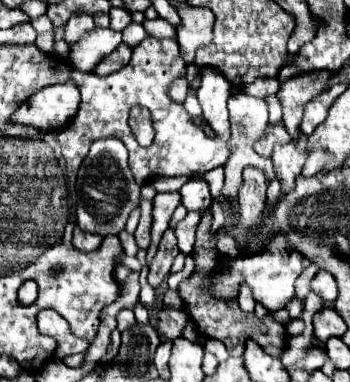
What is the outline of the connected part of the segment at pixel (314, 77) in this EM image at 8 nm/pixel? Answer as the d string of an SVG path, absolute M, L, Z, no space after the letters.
M313 71L313 73L297 75L281 85L277 97L283 105L283 123L285 123L285 129L289 131L289 135L293 137L293 143L299 141L301 117L303 117L305 105L327 89L329 77L333 77L333 73Z

